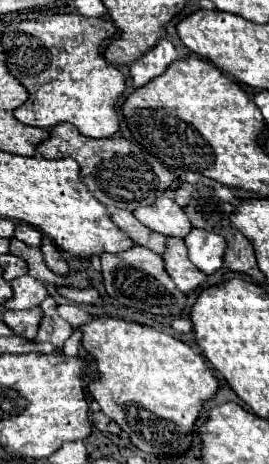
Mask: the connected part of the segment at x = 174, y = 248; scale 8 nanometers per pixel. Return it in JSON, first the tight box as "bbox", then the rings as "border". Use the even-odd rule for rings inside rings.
{"bbox":[161,237,205,293],"border":[[[167,237],[165,241],[167,241],[167,253],[163,253],[161,257],[165,263],[165,271],[173,279],[177,289],[183,293],[189,293],[201,287],[205,281],[205,275],[199,269],[195,269],[195,265],[191,265],[183,239]]]}

